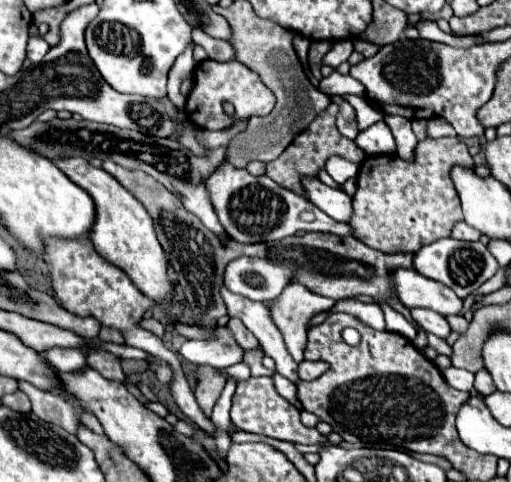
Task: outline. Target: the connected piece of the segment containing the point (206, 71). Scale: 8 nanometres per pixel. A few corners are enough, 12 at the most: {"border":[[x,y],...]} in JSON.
{"border":[[239,62],[195,68],[187,118],[223,130],[239,118],[267,116],[273,92]]}

